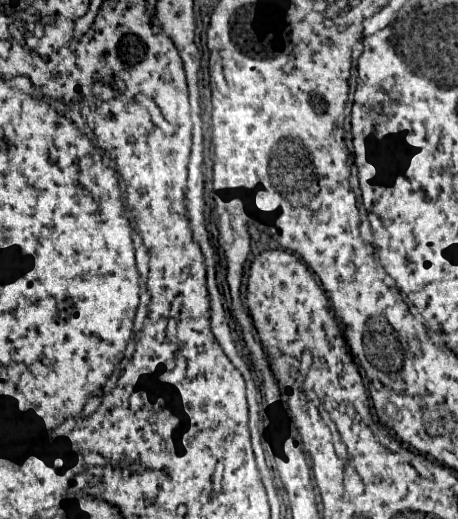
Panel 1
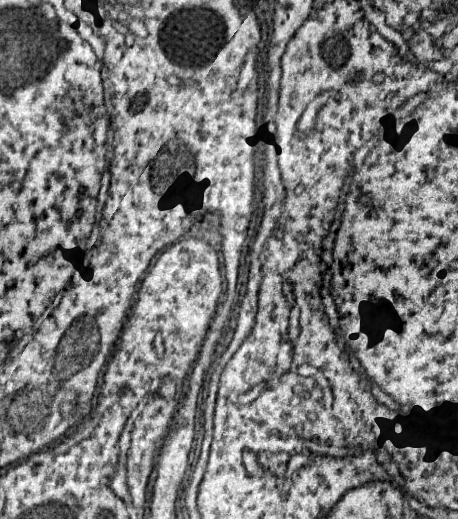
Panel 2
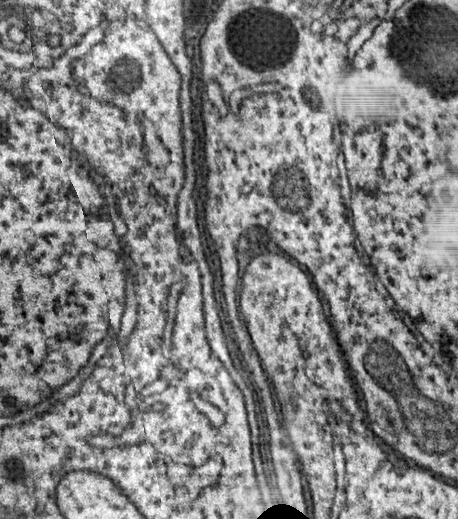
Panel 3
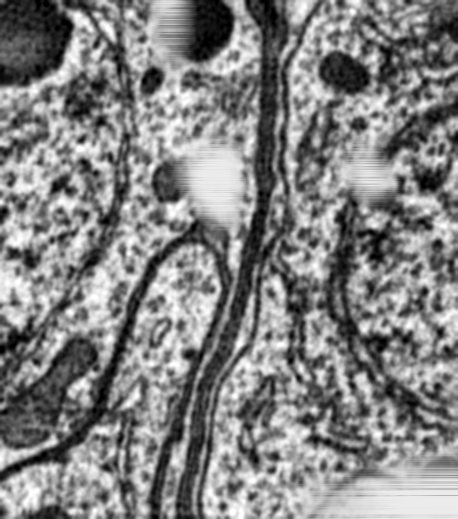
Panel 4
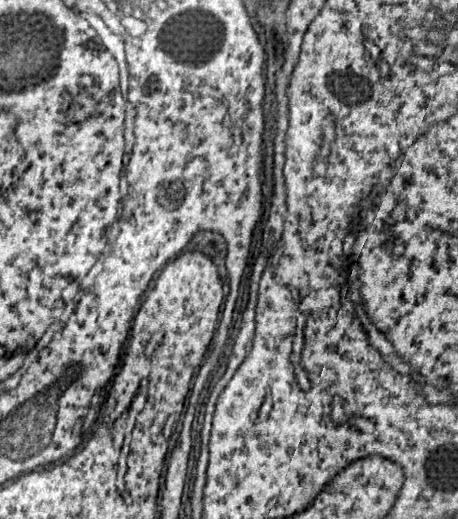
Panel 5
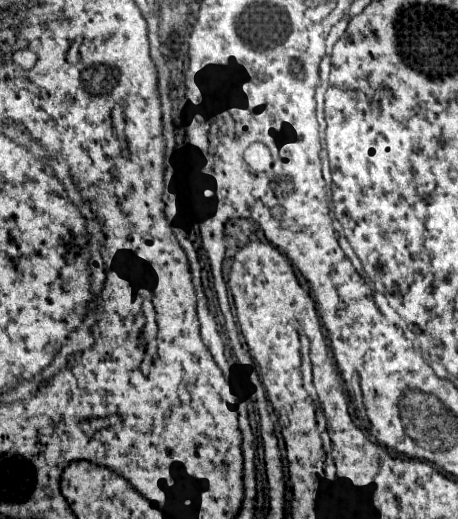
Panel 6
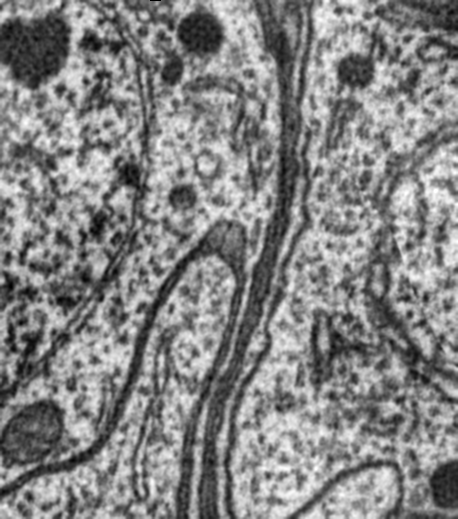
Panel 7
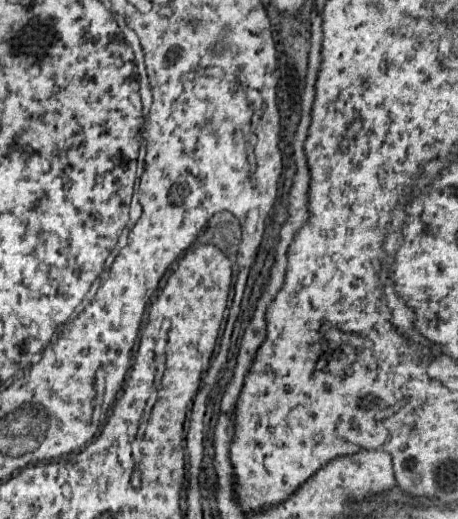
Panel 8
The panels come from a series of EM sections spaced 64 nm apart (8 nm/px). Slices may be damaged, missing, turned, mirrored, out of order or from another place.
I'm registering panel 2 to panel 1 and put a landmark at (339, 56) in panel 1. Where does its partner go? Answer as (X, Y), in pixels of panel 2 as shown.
(113, 63)

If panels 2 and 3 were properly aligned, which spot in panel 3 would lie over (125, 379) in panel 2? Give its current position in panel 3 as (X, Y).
(339, 397)

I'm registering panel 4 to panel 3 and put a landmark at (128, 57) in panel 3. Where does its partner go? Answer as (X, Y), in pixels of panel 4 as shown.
(331, 46)

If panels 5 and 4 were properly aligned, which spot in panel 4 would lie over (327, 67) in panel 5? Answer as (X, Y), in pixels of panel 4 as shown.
(331, 56)

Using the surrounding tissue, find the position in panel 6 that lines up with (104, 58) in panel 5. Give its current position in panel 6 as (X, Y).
(349, 47)

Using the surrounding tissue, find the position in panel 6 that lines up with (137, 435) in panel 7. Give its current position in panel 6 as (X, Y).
(326, 427)

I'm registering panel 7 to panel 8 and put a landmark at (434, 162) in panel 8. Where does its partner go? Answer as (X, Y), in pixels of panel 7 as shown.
(428, 154)

